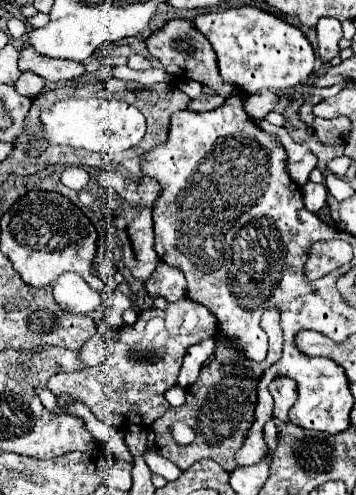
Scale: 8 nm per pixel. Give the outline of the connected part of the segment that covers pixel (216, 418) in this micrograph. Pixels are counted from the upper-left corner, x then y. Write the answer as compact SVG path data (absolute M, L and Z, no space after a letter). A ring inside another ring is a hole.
M225 336L215 338L215 358L201 368L197 382L187 388L187 400L179 408L169 408L161 418L149 426L149 450L159 452L161 456L175 462L179 468L187 470L191 464L203 458L217 460L227 472L235 468L235 454L245 444L249 428L255 420L257 406L257 384L265 368L261 362L243 360L243 350L237 340L227 340ZM173 422L185 422L195 430L195 440L187 446L175 444L169 438L169 426ZM167 436L169 440L161 440Z

